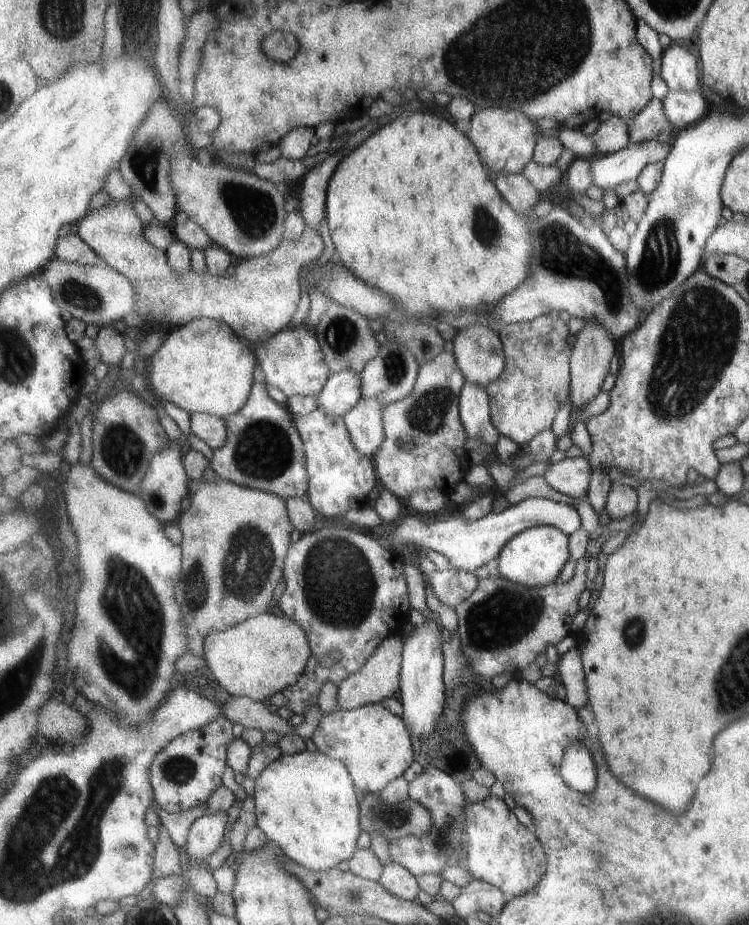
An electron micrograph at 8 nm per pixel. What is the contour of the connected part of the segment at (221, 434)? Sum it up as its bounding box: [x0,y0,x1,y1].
[191,413,227,451]

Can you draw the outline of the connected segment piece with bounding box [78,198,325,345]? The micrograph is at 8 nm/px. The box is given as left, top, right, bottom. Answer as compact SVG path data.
M109 198L109 202L100 209L92 209L81 220L78 232L89 246L107 261L107 265L124 274L135 286L140 296L136 302L137 311L148 313L145 329L159 326L175 330L200 318L215 319L227 323L241 338L254 342L255 345L267 342L272 336L280 333L293 320L299 302L301 302L302 274L310 262L318 259L325 250L321 233L307 225L305 232L290 239L283 238L281 244L272 253L253 257L244 261L238 269L240 276L215 276L210 272L198 273L193 269L180 273L169 262L166 251L157 248L147 236L148 226L135 210L131 200L120 201Z

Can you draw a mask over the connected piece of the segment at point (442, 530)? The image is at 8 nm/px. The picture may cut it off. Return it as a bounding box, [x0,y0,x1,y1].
[389,499,581,573]

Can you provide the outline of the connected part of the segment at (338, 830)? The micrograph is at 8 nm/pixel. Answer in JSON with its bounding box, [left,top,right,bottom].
[255,751,361,871]

